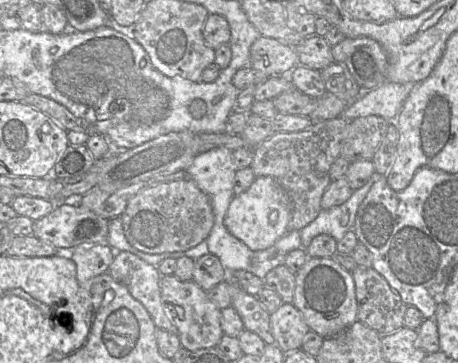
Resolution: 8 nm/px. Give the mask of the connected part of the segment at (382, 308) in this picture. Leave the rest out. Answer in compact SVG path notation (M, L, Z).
M359 265L351 274L355 282L357 320L381 336L402 328L407 305L386 279L372 267Z

